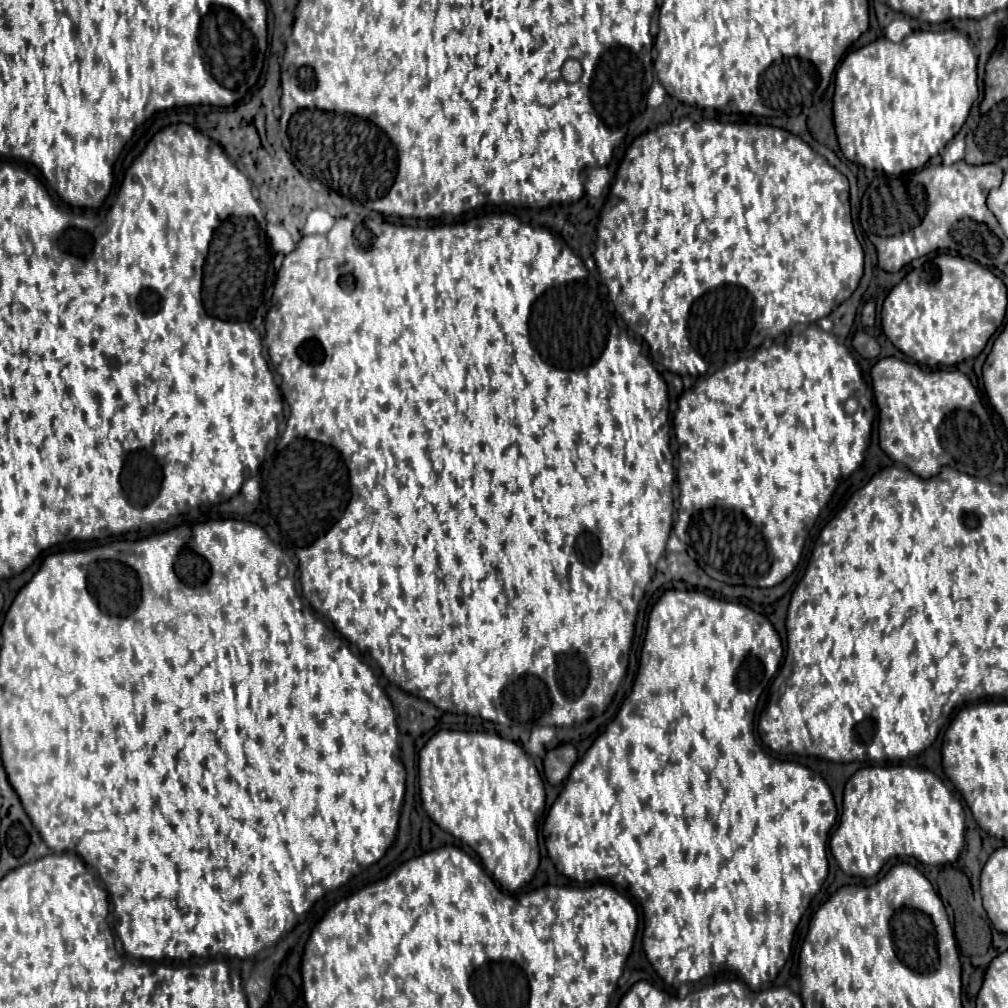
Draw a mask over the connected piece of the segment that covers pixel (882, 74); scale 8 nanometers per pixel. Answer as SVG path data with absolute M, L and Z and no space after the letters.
M960 30L912 32L902 42L878 38L842 60L834 80L834 126L842 154L870 170L882 170L888 176L914 172L946 146L946 142L962 128L974 100L978 96L976 54Z

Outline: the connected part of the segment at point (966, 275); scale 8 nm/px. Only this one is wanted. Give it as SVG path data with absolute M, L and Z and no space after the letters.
M940 254L896 284L882 304L882 330L888 340L918 364L948 368L978 356L1006 314L1006 286L980 264Z

